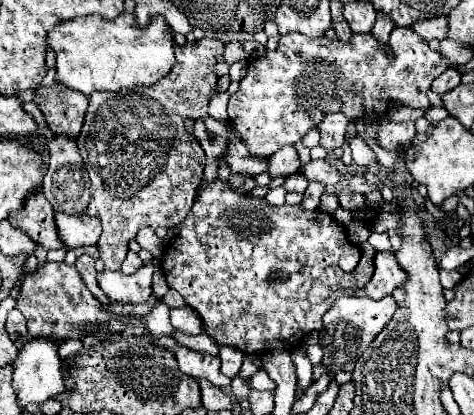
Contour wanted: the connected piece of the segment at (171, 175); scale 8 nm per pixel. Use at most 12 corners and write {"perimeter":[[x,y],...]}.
{"perimeter":[[176,47],[154,85],[96,91],[76,143],[98,251],[192,209],[216,51]]}

